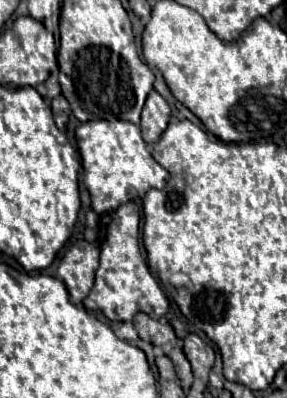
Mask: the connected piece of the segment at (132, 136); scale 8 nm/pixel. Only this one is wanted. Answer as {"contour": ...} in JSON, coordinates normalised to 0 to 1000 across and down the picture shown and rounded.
{"contour":[[[303,304],[268,319],[268,369],[289,410],[289,460],[317,485],[324,530],[359,540],[415,515],[491,500],[519,475],[568,475],[589,435],[526,394],[491,324],[449,304]]]}

